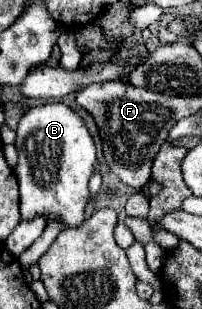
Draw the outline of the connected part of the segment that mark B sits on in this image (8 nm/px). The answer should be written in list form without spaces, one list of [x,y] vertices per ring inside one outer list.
[[[48,103],[40,107],[32,107],[18,123],[16,131],[16,147],[18,147],[18,167],[16,177],[20,183],[20,213],[24,219],[44,217],[46,221],[58,219],[64,227],[80,227],[86,221],[86,205],[90,201],[88,181],[96,169],[96,147],[82,119],[62,103]]]

